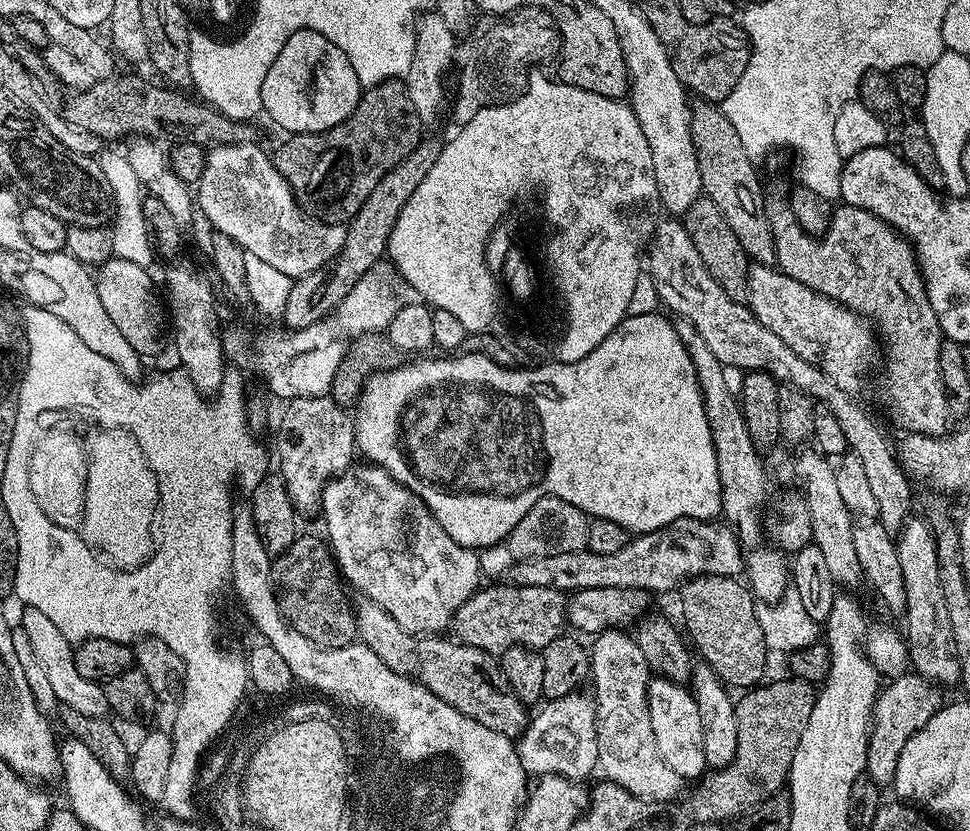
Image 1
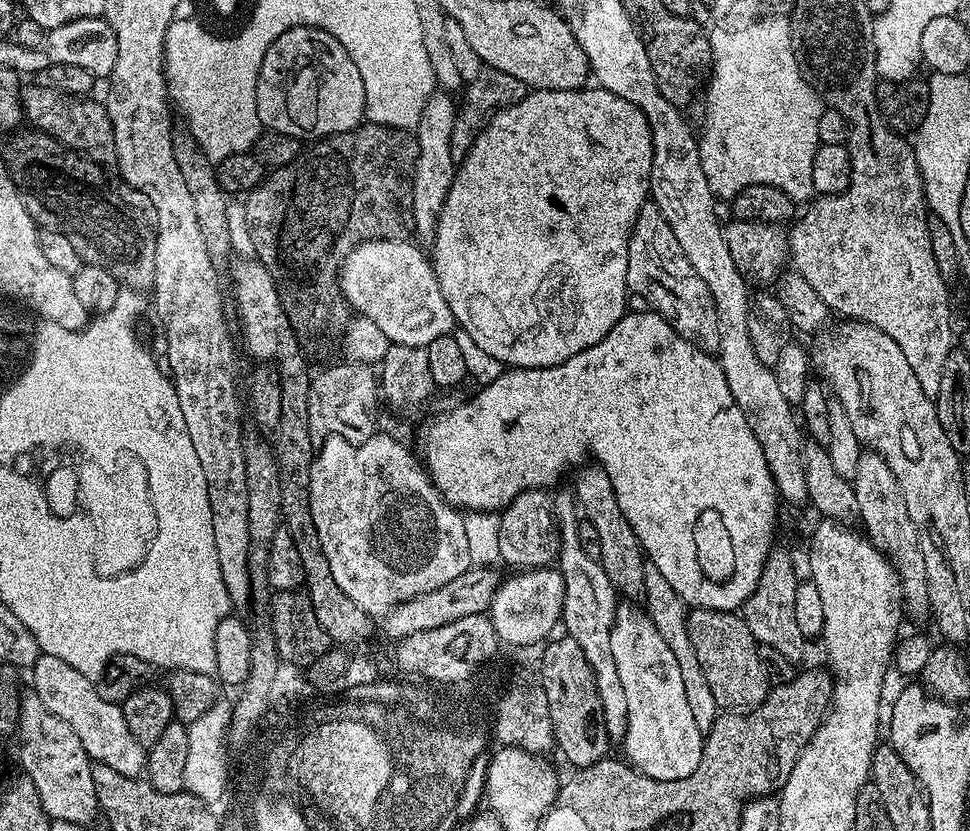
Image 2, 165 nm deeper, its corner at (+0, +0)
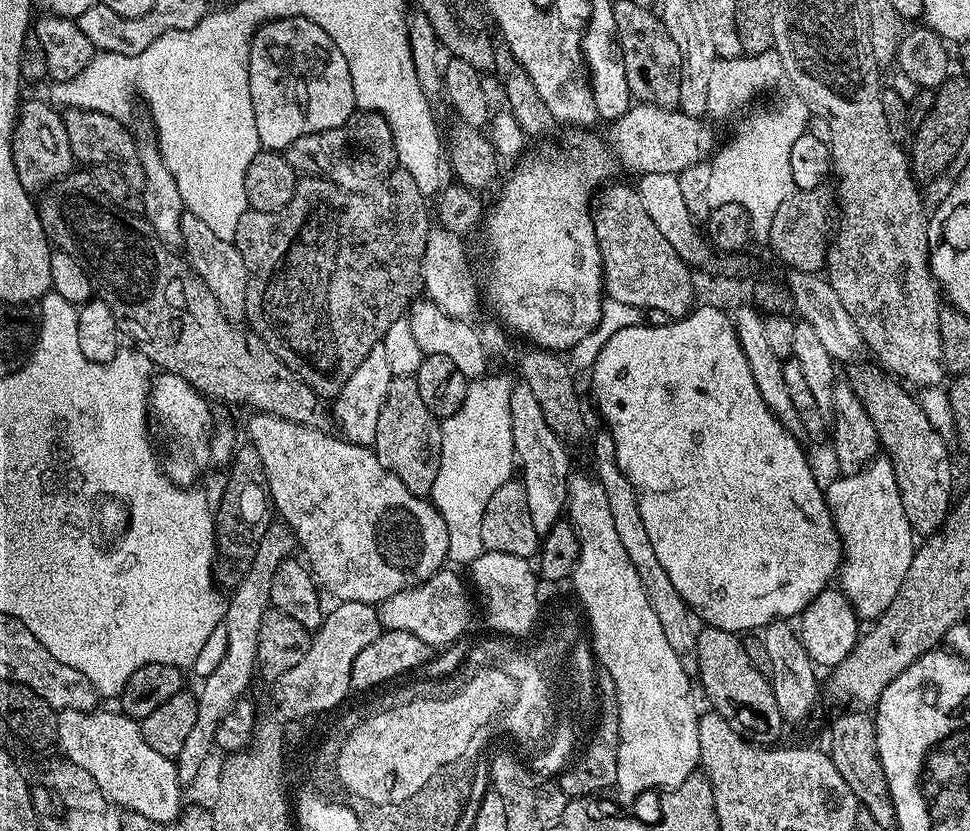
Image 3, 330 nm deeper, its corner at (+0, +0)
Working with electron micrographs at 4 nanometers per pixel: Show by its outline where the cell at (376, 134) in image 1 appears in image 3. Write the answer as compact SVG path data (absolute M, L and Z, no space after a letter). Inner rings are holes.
M397 167L379 184L373 184L372 187L366 188L362 192L346 192L343 188L335 186L320 188L320 184L322 185L321 177L317 175L304 176L297 179L294 198L290 198L290 202L286 202L286 206L273 212L251 210L244 212L242 218L238 218L238 230L234 243L238 254L242 256L242 262L246 264L248 281L246 282L244 320L252 327L251 335L253 337L256 335L264 343L261 345L271 352L280 363L286 365L302 382L306 382L306 386L310 386L310 390L314 390L317 396L334 398L342 390L342 386L346 386L350 374L354 374L354 370L358 370L358 366L362 366L362 358L366 358L366 354L370 354L370 350L374 350L381 343L390 326L396 320L401 319L412 301L421 295L422 254L426 248L430 221L428 221L428 208L424 205L427 204L426 197L418 190L418 186L414 186L414 178L410 178L410 174L406 174L404 168Z

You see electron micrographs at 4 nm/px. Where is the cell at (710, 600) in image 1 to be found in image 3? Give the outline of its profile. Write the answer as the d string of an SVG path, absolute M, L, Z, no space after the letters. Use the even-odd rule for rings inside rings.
M701 627L696 643L696 661L698 684L700 680L714 711L749 741L760 746L775 745L780 731L786 728L786 721L778 710L778 702L774 702L771 679L754 668L744 649L743 639L730 630Z

